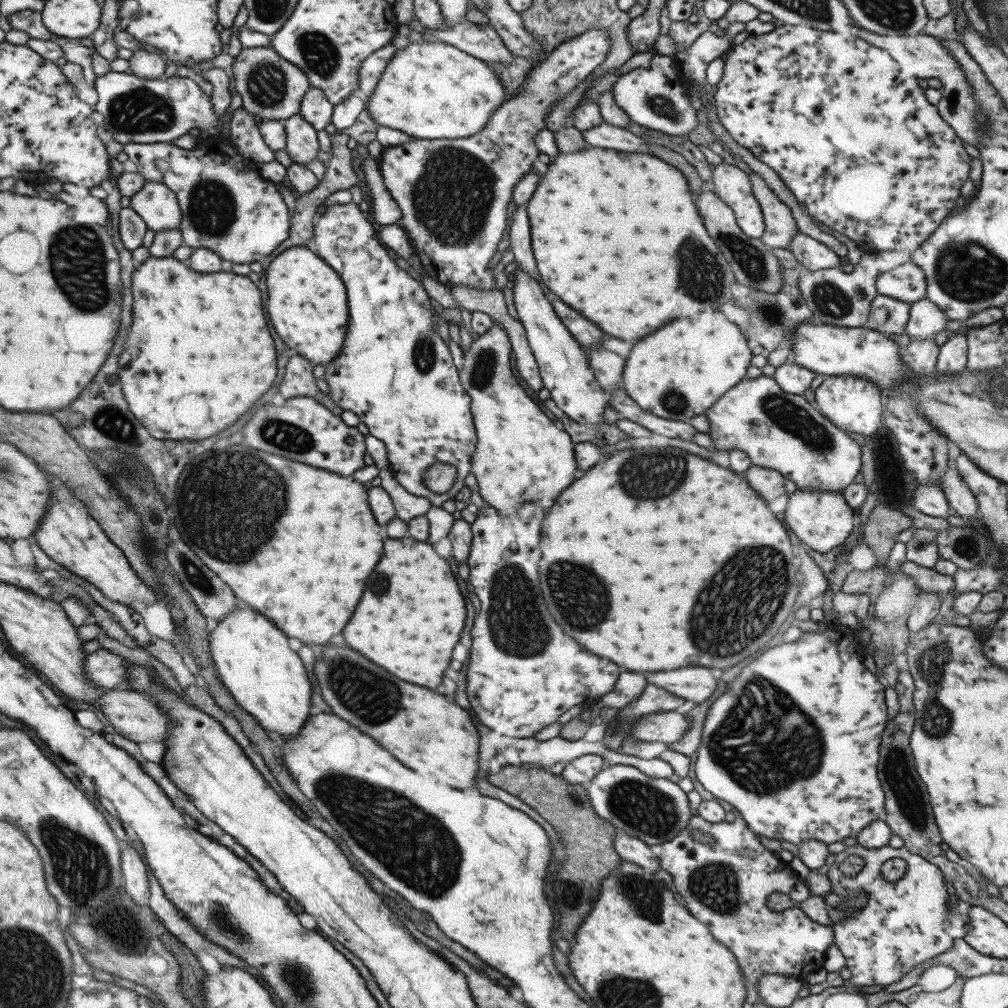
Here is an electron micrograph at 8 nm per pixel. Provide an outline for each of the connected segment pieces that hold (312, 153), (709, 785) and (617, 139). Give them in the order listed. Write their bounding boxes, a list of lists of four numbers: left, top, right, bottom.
[[283,113,319,162],[696,623,890,845],[582,120,649,153]]

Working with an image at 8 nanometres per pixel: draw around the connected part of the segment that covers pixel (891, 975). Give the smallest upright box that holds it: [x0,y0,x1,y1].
[828,844,953,987]

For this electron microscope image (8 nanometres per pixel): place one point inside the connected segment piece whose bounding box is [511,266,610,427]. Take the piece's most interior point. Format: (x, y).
(563, 364)

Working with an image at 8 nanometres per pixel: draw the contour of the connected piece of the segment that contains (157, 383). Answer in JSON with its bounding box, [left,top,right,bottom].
[118,256,278,442]

